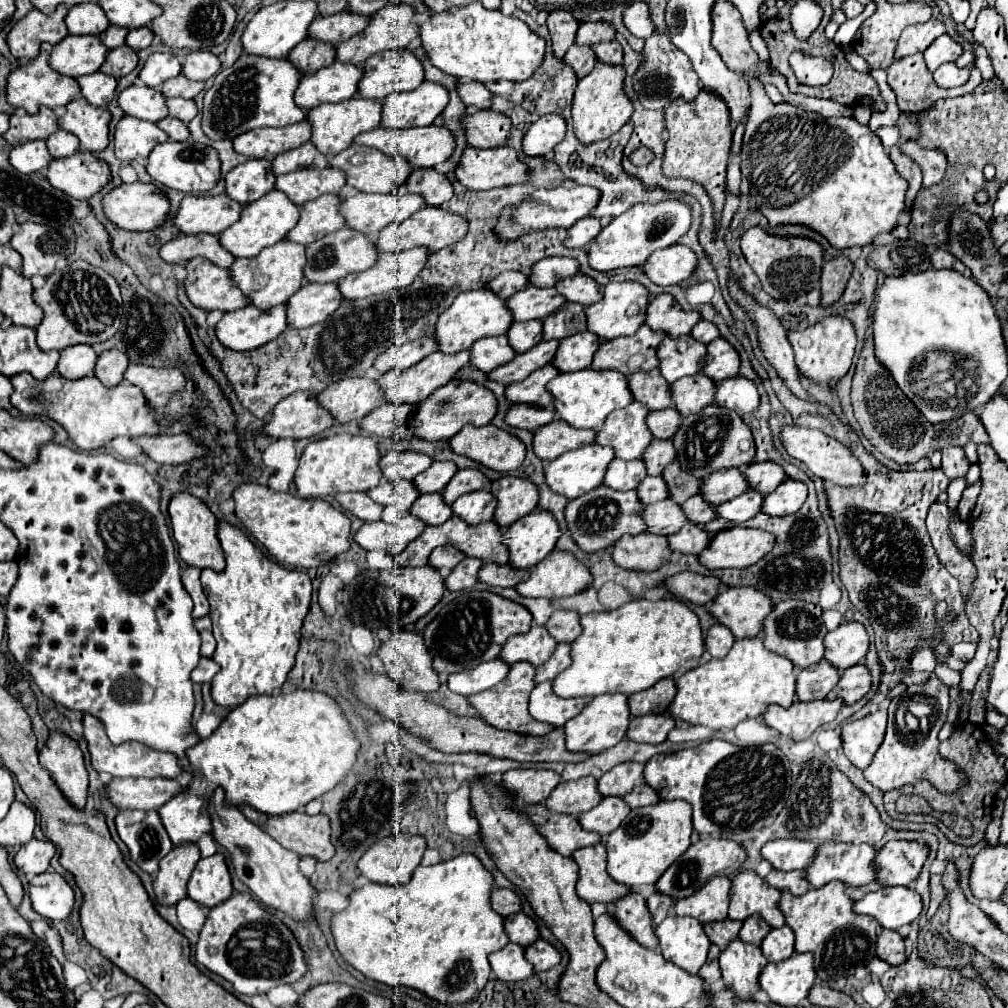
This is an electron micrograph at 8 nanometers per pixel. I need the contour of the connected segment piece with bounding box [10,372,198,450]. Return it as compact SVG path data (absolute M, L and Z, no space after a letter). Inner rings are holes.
M22 372L18 376L12 376L12 386L14 394L10 396L10 402L14 408L18 408L24 416L48 416L54 422L58 422L66 432L68 438L80 448L80 450L94 450L102 448L106 440L118 438L118 436L142 436L142 434L182 434L182 430L190 428L190 424L198 426L196 418L186 418L182 424L174 424L174 428L158 428L158 422L154 420L154 412L148 408L142 392L134 388L132 384L120 382L114 388L106 388L96 376L86 376L78 380L64 380L60 376L50 376L46 382L34 380L30 374ZM54 384L54 386L50 386ZM50 392L54 394L54 400L40 402L38 394Z

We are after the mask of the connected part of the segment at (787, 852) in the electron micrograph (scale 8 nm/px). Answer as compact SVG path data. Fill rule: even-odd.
M768 840L762 846L762 858L776 870L804 870L814 858L818 844L804 840Z

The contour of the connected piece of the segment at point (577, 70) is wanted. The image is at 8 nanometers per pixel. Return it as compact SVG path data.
M574 44L564 54L562 60L564 60L564 64L568 64L574 70L574 74L576 74L578 80L582 80L588 72L592 72L592 68L596 64L596 58L594 58L592 48L590 46L578 46L578 44Z

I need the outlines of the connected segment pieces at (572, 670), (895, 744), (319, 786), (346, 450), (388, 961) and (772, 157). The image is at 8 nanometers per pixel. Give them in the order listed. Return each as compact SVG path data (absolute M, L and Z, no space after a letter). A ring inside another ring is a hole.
M678 598L626 602L618 610L582 616L580 626L582 632L570 650L572 664L552 682L552 692L560 698L594 698L608 692L630 696L678 670L696 668L704 652L698 616Z
M934 672L930 674L930 678L926 682L912 684L906 688L906 692L902 696L894 698L888 708L888 728L886 728L884 742L880 744L878 752L874 754L870 766L864 770L864 778L882 792L890 792L890 790L902 788L906 784L916 784L920 780L930 780L940 792L946 792L946 794L958 792L966 784L966 776L962 772L958 772L952 762L942 760L942 756L938 756L938 744L940 744L938 732L940 732L942 724L946 722L948 704L950 704L948 686L942 684ZM912 694L920 694L922 702L930 706L930 714L926 718L918 720L918 728L914 728L914 730L908 728L906 716L904 716L904 726L896 724L896 710L900 708L900 704L908 704Z
M292 692L286 696L282 694L252 696L226 716L210 738L200 740L196 746L186 750L186 758L192 768L192 782L188 784L186 790L170 798L170 802L166 802L158 810L158 814L174 846L180 846L186 842L196 844L204 834L212 834L208 802L216 788L224 790L228 806L248 804L254 810L268 816L290 814L306 806L310 800L320 798L330 788L334 788L334 784L338 784L338 780L342 780L346 772L354 766L358 748L360 748L360 742L354 738L340 706L322 692Z
M334 434L322 440L310 442L302 456L298 470L294 472L294 486L300 498L322 498L338 492L366 492L378 486L382 474L378 472L380 452L372 438L366 436L350 436L350 434ZM342 488L360 488L360 490L342 490Z
M460 854L434 866L418 866L412 880L402 886L366 884L350 892L348 908L332 916L332 936L340 956L366 978L386 986L406 986L446 1004L466 1004L480 994L490 976L488 954L508 944L502 916L490 908L492 874L472 854Z
M746 76L746 82L752 90L752 110L750 120L746 122L740 170L742 176L748 178L756 208L766 216L768 224L808 226L840 250L872 244L874 236L890 232L896 218L906 210L906 180L898 178L880 138L854 118L824 118L792 104L772 104L758 78Z

